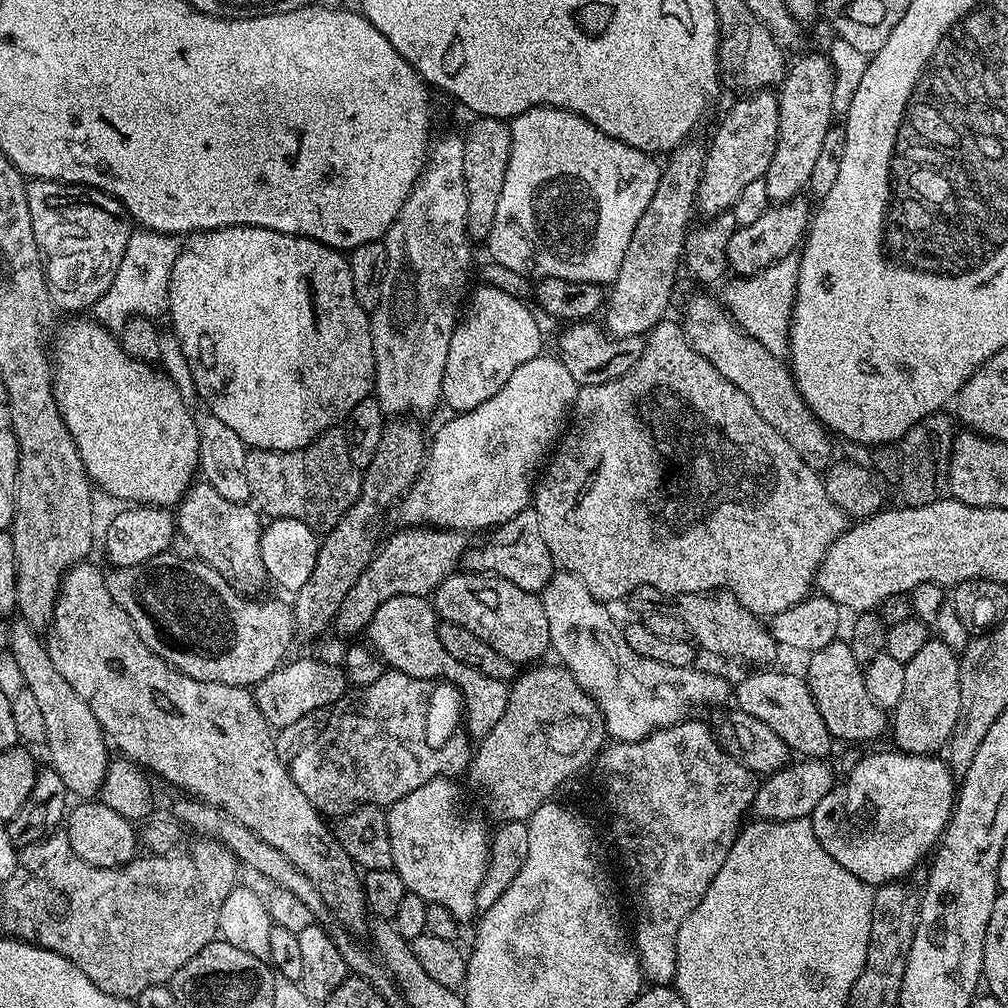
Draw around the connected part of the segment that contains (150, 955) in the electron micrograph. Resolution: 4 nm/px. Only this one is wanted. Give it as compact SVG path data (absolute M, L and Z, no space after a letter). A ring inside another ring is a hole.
M49 834L43 840L35 840L33 844L23 845L19 849L14 874L10 874L8 880L3 881L4 888L4 920L8 923L8 928L13 937L23 940L26 944L37 944L39 948L45 948L51 952L56 952L59 956L65 956L98 990L102 990L111 996L120 996L124 1000L139 998L142 990L146 990L155 984L168 984L172 976L198 954L206 945L217 939L220 931L219 911L222 910L223 903L226 902L227 895L232 888L238 884L236 879L236 867L238 861L236 856L225 844L220 843L215 838L200 838L196 845L189 852L181 851L179 854L171 855L137 855L129 864L124 864L120 868L103 868L102 866L90 866L90 862L85 862L83 858L78 858L74 854L74 846L70 846L67 835Z

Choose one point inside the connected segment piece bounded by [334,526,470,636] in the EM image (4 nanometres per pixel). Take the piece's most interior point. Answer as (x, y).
(413, 562)

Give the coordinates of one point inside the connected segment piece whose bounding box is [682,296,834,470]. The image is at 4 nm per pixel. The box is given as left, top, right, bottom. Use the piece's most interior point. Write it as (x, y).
(766, 379)

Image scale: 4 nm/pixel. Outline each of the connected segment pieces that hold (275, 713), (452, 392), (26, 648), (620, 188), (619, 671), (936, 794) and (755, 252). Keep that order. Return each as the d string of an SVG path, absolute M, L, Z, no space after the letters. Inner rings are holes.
M291 660L275 668L254 688L256 702L264 711L264 716L273 730L290 726L290 722L298 722L302 714L310 714L319 708L331 709L332 704L336 703L339 705L345 699L344 691L350 688L348 676L339 663L327 664L324 660Z
M480 286L480 289L471 296L472 293L467 297L466 307L450 338L450 354L446 354L446 370L440 391L443 403L448 404L456 414L474 410L482 406L486 398L494 398L494 394L498 394L498 390L506 386L506 378L510 378L510 374L514 374L514 370L518 370L522 362L530 362L542 352L540 324L536 321L537 313L535 311L532 313L525 301L487 286Z
M27 622L19 623L9 630L6 648L22 669L27 691L34 694L38 707L42 709L46 725L44 744L52 759L49 760L50 766L62 778L73 797L95 797L103 786L110 767L106 733L94 718L90 706L86 706L86 702L82 702L82 698L74 694L70 682L66 682L66 678L62 678L62 674L54 670L54 662L50 662L45 641L36 637L39 636L37 629Z
M531 108L512 117L510 127L510 162L498 214L494 214L494 226L486 241L487 255L529 278L549 276L611 285L618 266L622 266L626 246L630 246L630 234L634 234L638 218L642 218L654 190L658 190L661 165L655 164L649 153L610 138L589 120L565 108Z
M557 570L542 593L546 622L550 622L551 651L557 652L559 663L569 668L582 690L596 701L600 714L604 718L604 731L613 741L641 740L657 728L668 728L685 715L687 708L704 708L707 704L724 704L733 699L734 688L720 676L712 672L703 672L699 666L683 668L666 666L666 662L654 662L654 658L642 658L626 646L624 629L608 613L609 605L596 600L590 590L572 572Z
M891 750L876 752L873 756L864 754L836 787L814 806L811 814L814 834L822 848L850 874L873 886L891 884L905 879L904 876L924 855L937 847L944 835L948 819L958 795L958 784L954 773L943 759L931 756L912 756L909 752Z
M804 198L789 200L787 204L769 206L762 218L750 222L745 228L737 227L728 243L728 263L737 277L753 276L766 266L786 258L786 254L797 251L810 227L810 208Z

